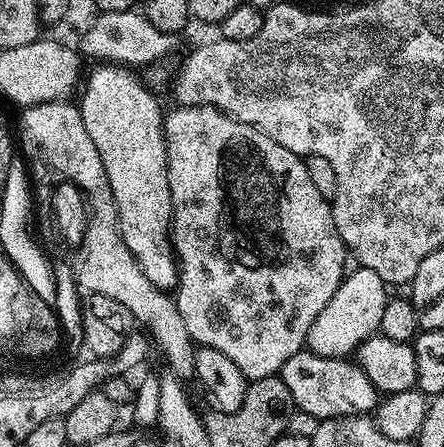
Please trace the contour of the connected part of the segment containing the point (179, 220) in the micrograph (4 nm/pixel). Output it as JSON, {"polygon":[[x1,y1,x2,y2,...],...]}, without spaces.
{"polygon":[[183,105,165,114,162,131,166,140,166,158,168,159,168,183,172,191,172,240,174,256,178,263,178,288,176,300,180,315,184,318,184,327,188,327,188,335,198,347,216,347,216,351,228,355,240,371,244,371,247,382,264,379,281,374,284,363,292,359,292,355,306,349,306,336,316,323,316,315,328,307,328,299,336,295,336,287,340,287,344,274,347,272,348,250,336,231,334,211,329,200,316,191,315,184,308,177,306,163,297,153,288,151,288,147,280,147,260,129,248,123,240,123,236,118,229,117,213,109,211,105]]}

